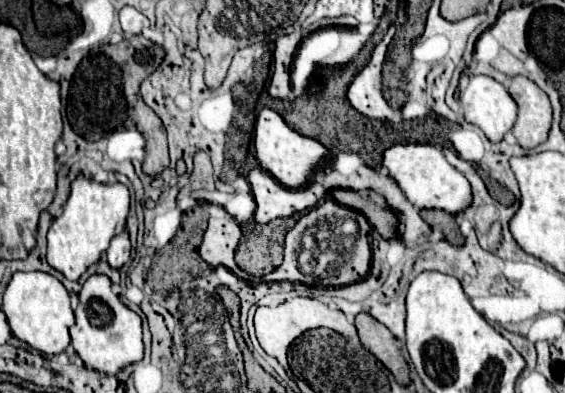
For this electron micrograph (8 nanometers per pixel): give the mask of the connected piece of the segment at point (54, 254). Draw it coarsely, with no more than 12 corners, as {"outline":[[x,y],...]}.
{"outline":[[71,184],[47,262],[77,280],[125,230],[127,186]]}

